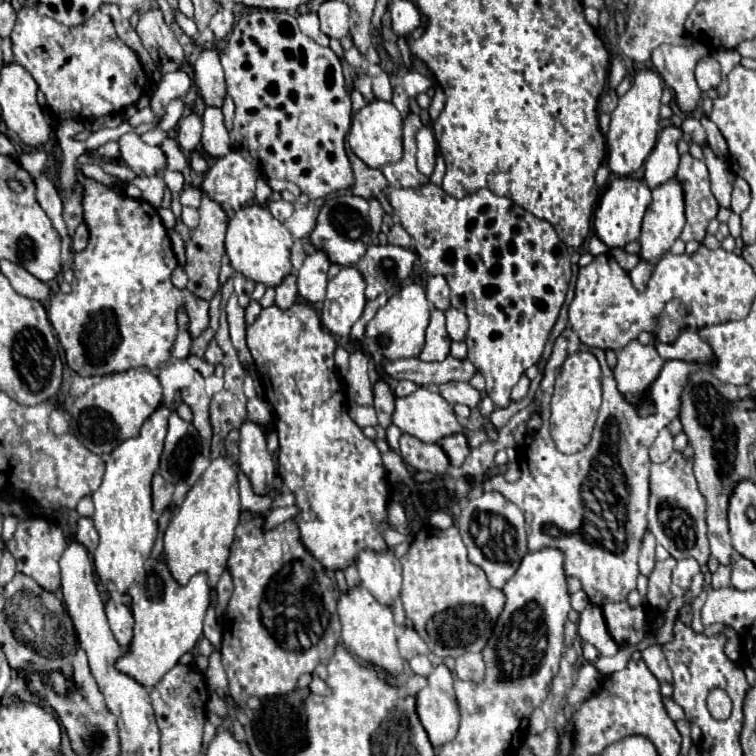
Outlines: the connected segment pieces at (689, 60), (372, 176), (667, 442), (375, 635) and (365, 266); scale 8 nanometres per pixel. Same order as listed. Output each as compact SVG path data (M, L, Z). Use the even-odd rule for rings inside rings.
M692 42L686 46L662 44L652 52L652 66L664 78L666 86L674 90L676 106L686 114L696 110L702 96L702 90L694 80L694 68L698 60L708 54L708 48L700 42Z
M352 162L352 170L354 170L354 186L348 190L354 196L360 198L378 198L384 206L386 212L390 212L390 206L382 194L382 190L388 186L388 182L384 180L384 174L380 170L372 170L368 168L364 162Z
M664 428L658 434L658 438L654 440L652 448L650 448L650 460L652 462L664 462L664 460L668 460L668 456L672 452L674 452L674 448L672 448L672 434Z
M352 588L338 600L338 616L342 622L342 640L350 654L386 670L388 674L396 676L404 672L404 660L398 654L396 626L390 608L378 604L366 588Z
M368 246L366 256L358 262L358 270L368 284L366 300L374 300L392 286L402 286L416 262L416 254L398 246Z

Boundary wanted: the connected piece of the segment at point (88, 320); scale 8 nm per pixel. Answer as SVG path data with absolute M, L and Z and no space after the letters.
M92 178L84 180L88 196L84 196L84 220L90 230L88 248L74 254L74 282L68 294L58 292L50 298L48 320L54 326L66 354L66 364L80 376L108 376L130 368L156 370L172 358L172 344L178 334L176 310L182 306L190 316L190 334L196 338L208 326L208 302L178 290L170 282L172 270L178 266L172 252L168 232L158 210L144 200L134 200L120 190L108 188Z

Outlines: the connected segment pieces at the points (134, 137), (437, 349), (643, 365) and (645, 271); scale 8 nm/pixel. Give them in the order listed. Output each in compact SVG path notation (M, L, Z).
M124 134L118 140L122 162L136 176L154 176L166 168L166 156L158 146L148 146L138 134Z
M432 310L432 318L426 330L426 344L418 356L422 362L442 362L450 354L450 336L444 322L444 312Z
M636 340L620 350L618 364L614 368L614 380L620 394L636 408L638 416L654 414L654 406L644 404L644 396L664 364L666 360L658 356L654 346L642 346Z
M640 262L632 272L630 272L630 280L632 280L632 284L634 284L634 288L638 288L638 290L644 290L644 286L646 286L646 282L648 282L648 278L652 276L652 270L654 270L654 266L652 264L646 264L646 262Z

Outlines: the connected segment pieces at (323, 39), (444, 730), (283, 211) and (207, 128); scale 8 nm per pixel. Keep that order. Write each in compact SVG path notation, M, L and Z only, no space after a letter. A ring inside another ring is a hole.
M306 12L306 14L300 14L298 16L298 26L300 30L310 36L314 42L318 42L320 46L328 46L328 36L324 36L318 28L318 14L314 12Z
M436 666L428 684L416 694L416 714L434 748L450 742L458 732L458 700L454 694L454 676L446 666Z
M270 200L268 210L272 212L272 216L274 216L276 220L286 222L286 220L292 216L292 212L294 212L294 204L292 204L292 202L286 202L286 200L278 200L278 202L272 202L272 200Z
M206 108L204 116L204 130L202 130L202 148L208 156L220 158L232 152L230 134L224 126L224 116L218 108Z

